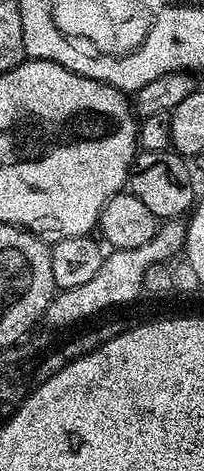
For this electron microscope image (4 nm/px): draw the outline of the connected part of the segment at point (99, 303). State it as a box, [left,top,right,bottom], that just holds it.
[45,219,187,325]

